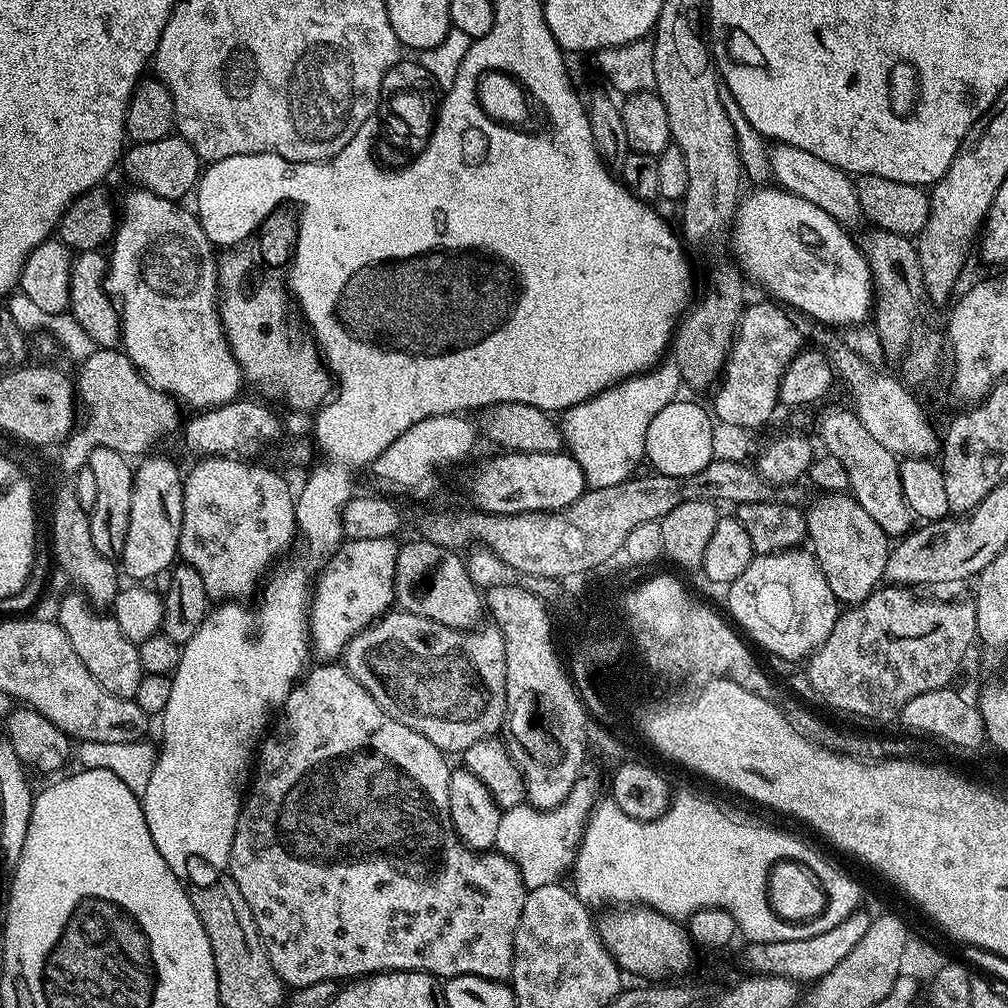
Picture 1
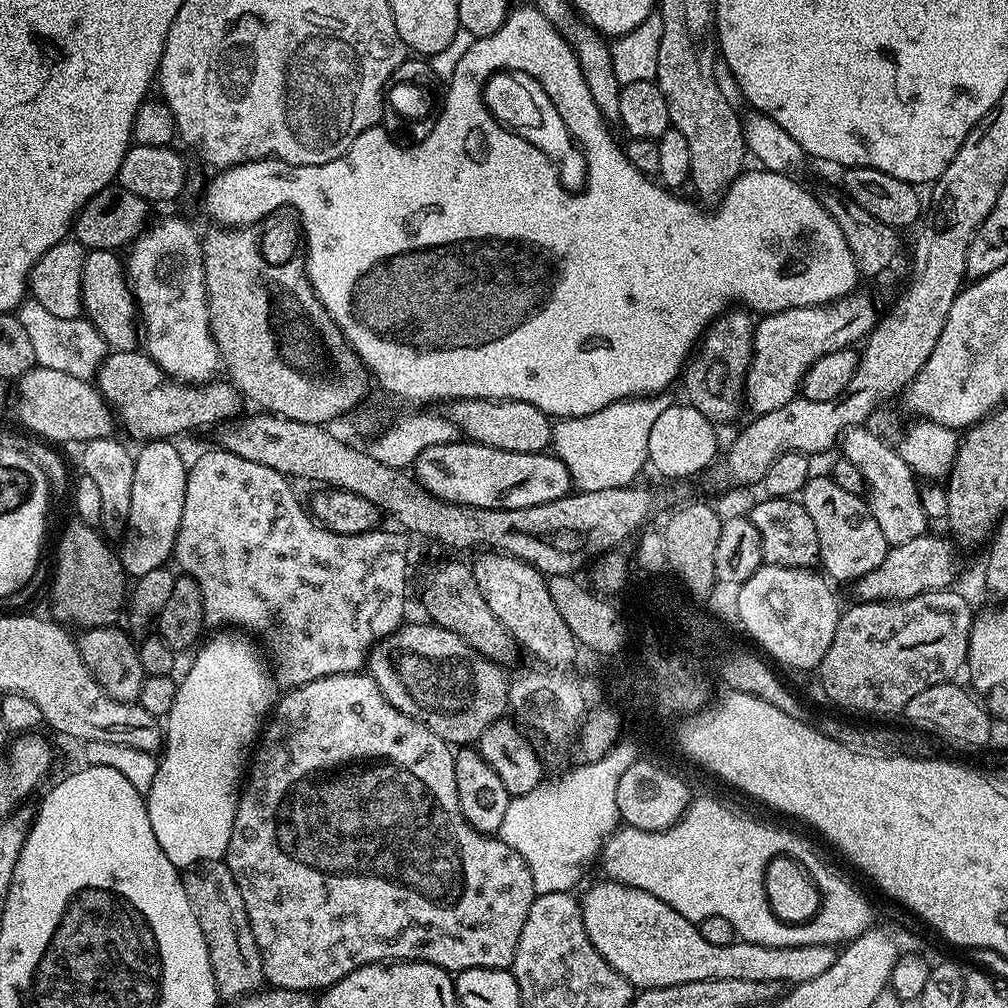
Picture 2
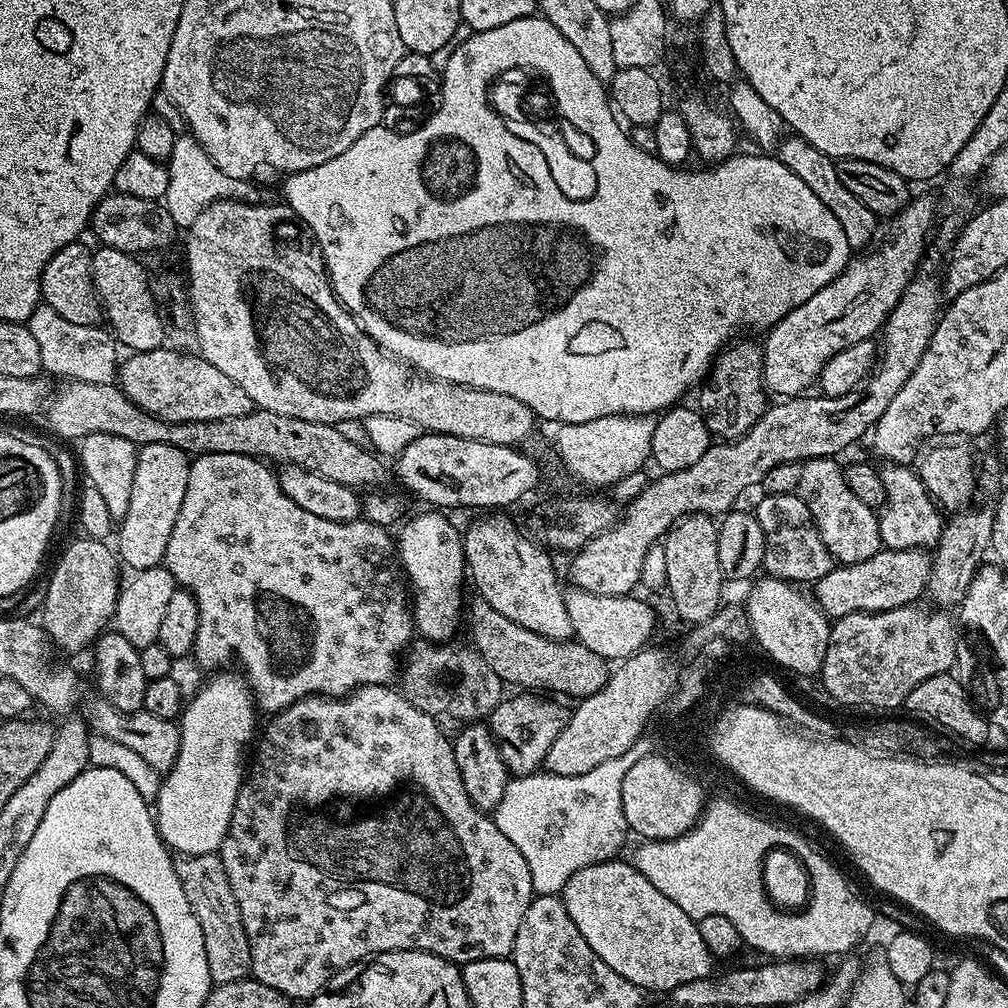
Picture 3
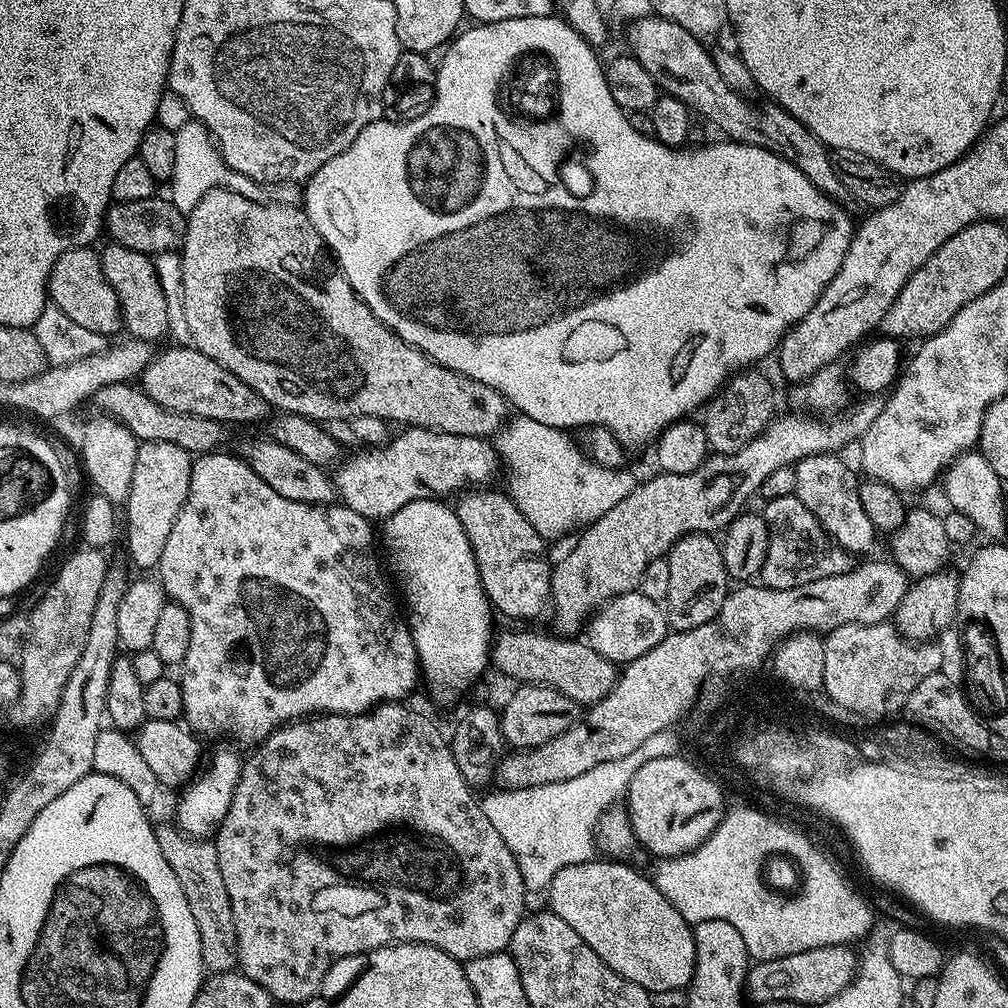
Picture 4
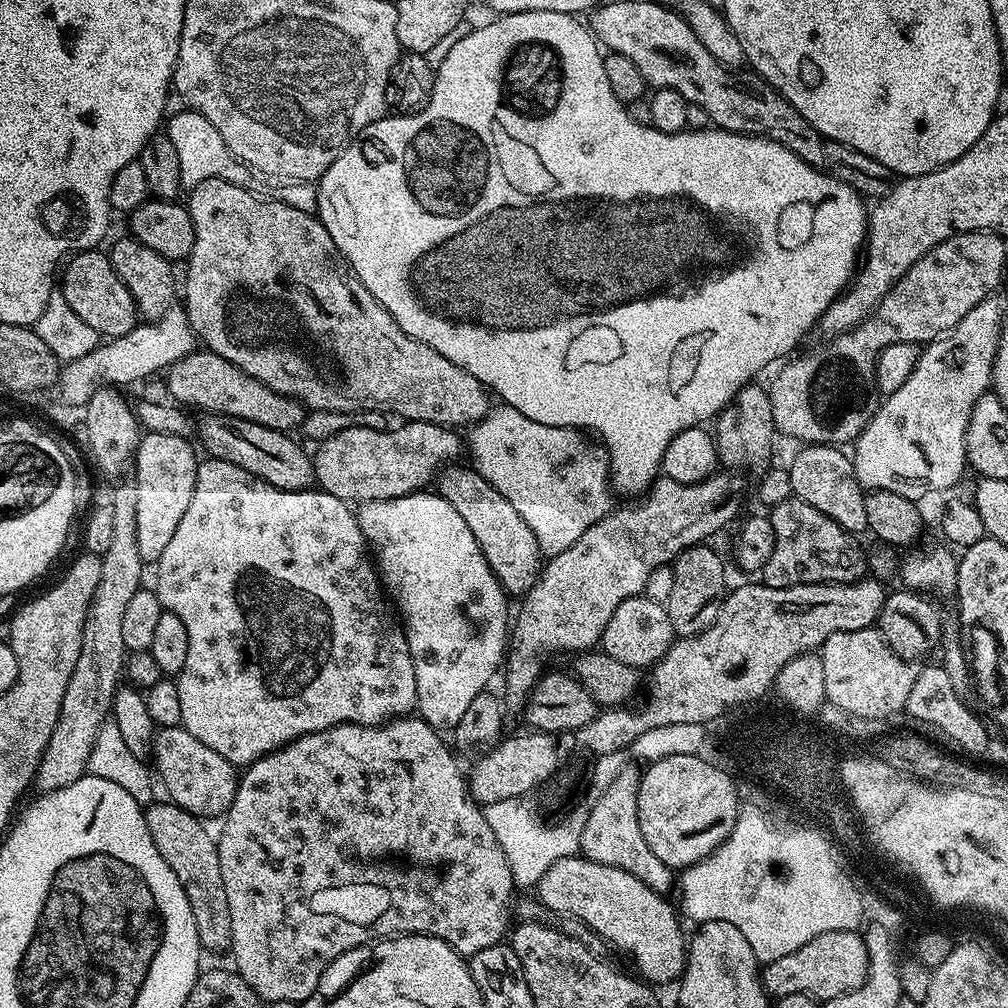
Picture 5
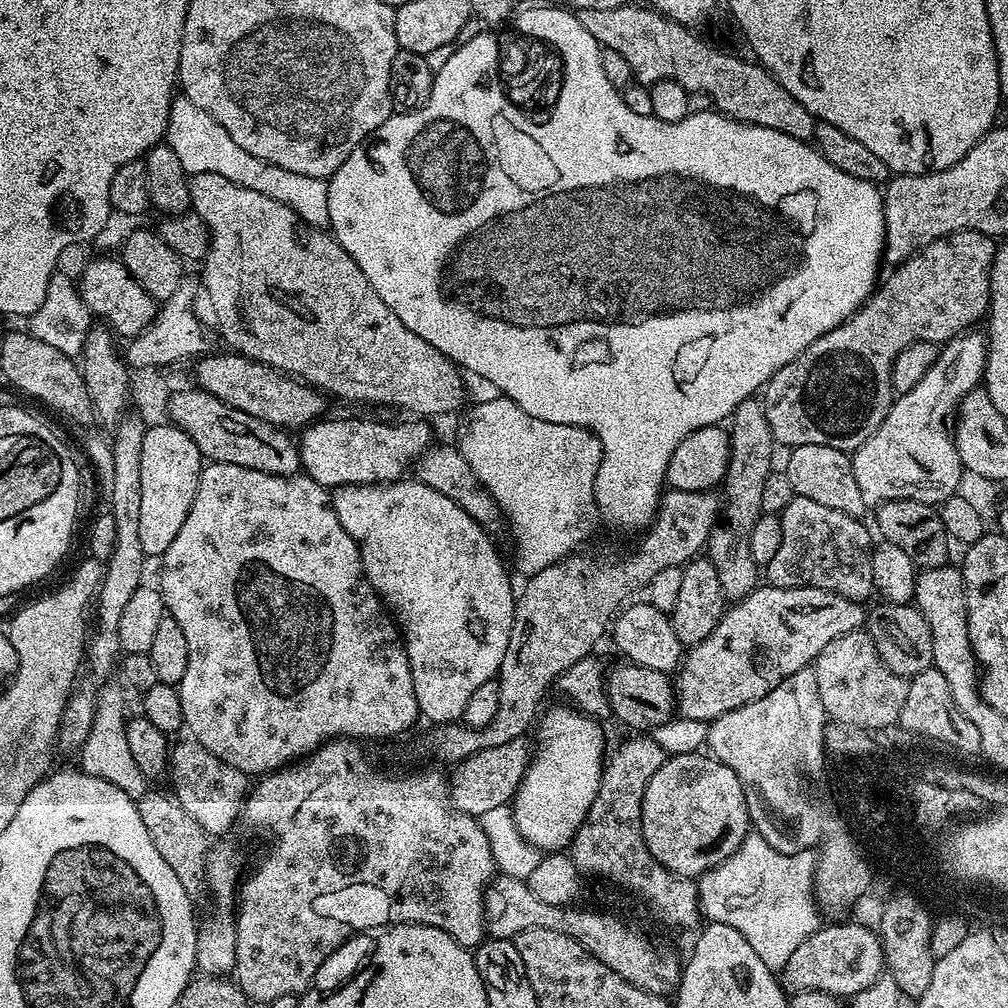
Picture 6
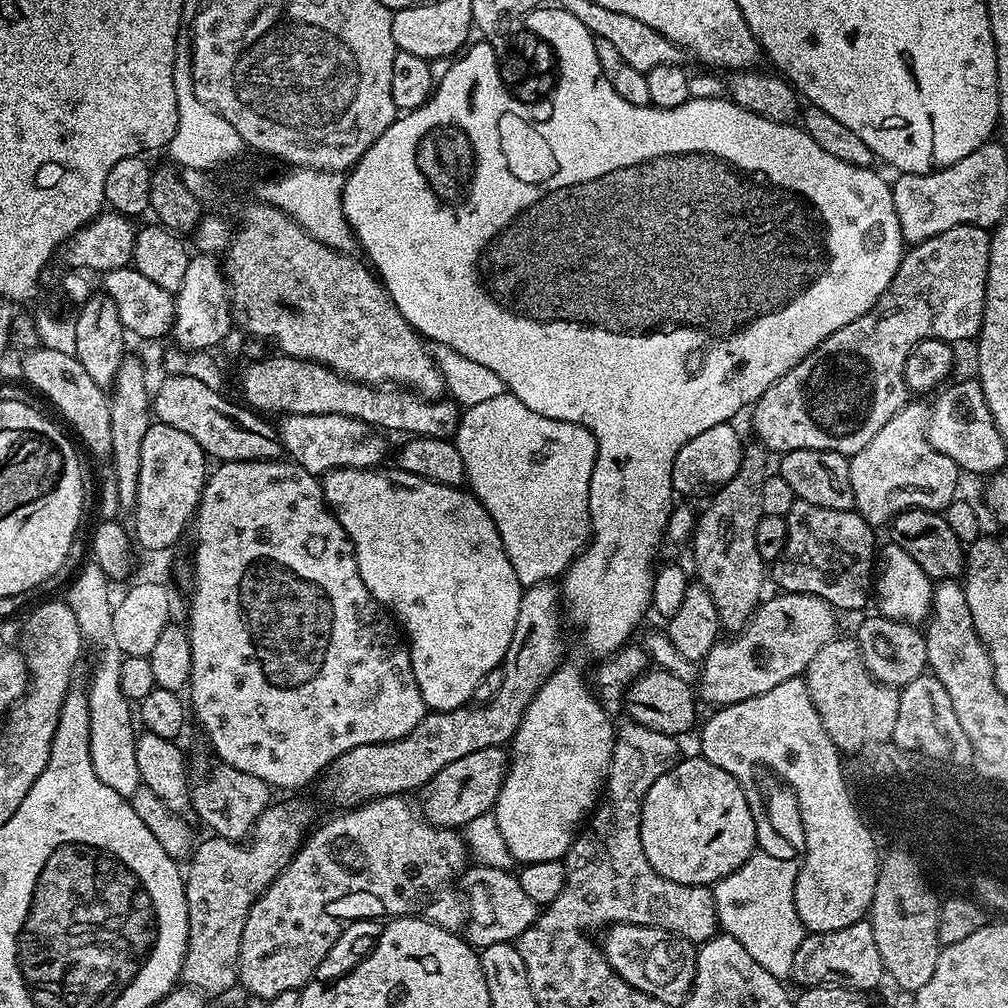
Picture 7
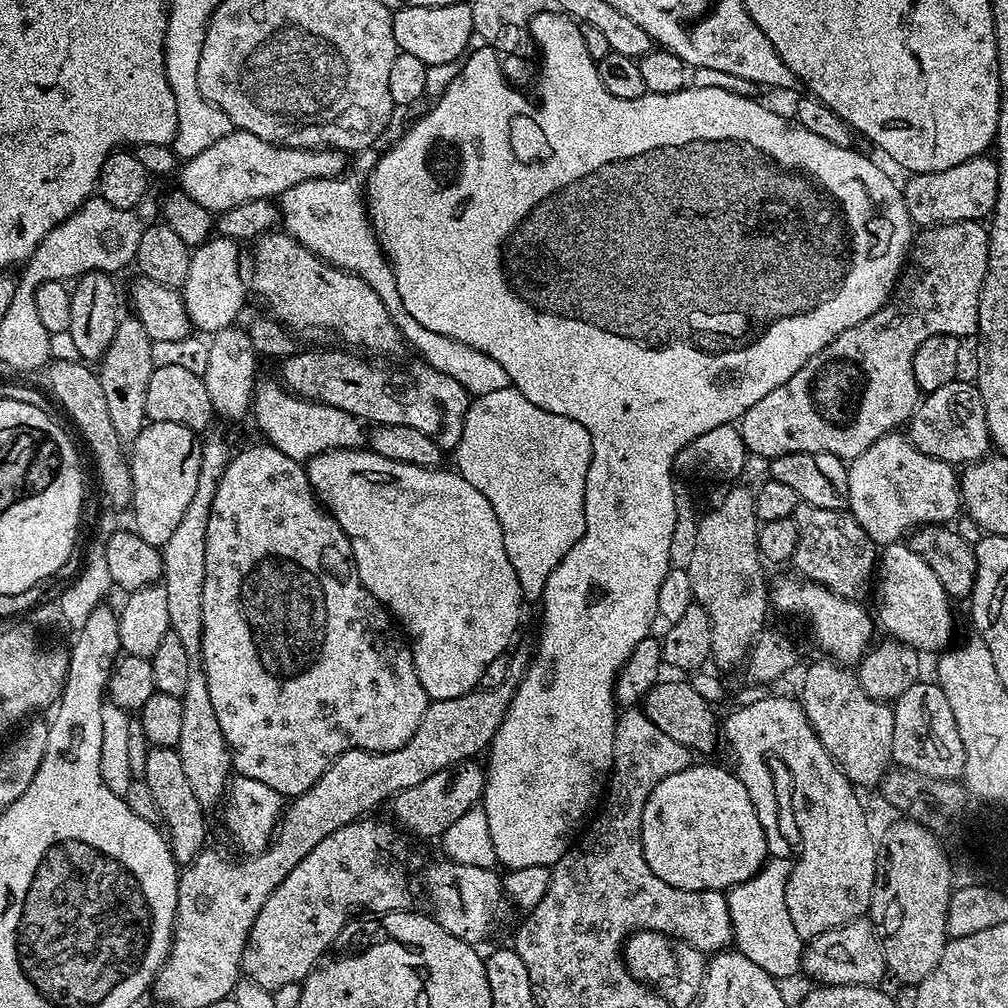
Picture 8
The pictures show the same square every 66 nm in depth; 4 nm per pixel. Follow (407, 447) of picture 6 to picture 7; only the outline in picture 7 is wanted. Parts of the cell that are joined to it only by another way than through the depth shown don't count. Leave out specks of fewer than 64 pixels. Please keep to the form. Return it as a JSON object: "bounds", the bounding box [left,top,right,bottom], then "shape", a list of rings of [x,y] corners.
{"bounds":[279,414,388,478],"shape":[[[284,414],[279,420],[281,449],[287,459],[302,466],[311,476],[320,478],[336,468],[375,468],[385,463],[384,455],[388,452],[385,437],[358,418],[342,414]]]}

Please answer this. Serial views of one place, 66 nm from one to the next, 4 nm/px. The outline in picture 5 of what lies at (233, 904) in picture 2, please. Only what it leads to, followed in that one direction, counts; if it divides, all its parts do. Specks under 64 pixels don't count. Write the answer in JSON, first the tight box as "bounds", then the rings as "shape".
{"bounds":[143,802,232,953],"shape":[[[153,802],[143,809],[144,828],[150,830],[152,844],[158,846],[161,860],[174,870],[176,882],[186,890],[190,910],[198,930],[200,947],[205,953],[227,953],[232,947],[230,906],[226,902],[226,886],[222,882],[222,866],[218,866],[216,840],[203,828],[201,817],[193,816],[171,802]]]}

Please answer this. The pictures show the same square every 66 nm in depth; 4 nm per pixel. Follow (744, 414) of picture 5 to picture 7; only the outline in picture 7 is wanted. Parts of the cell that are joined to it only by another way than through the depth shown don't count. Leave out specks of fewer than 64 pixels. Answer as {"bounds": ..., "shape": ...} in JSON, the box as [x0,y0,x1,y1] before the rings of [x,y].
{"bounds":[690,442,770,634],"shape":[[[748,442],[744,445],[744,457],[737,473],[729,481],[715,489],[716,497],[708,504],[708,509],[699,513],[696,530],[690,541],[692,560],[696,563],[695,579],[710,590],[710,598],[714,598],[714,606],[718,606],[718,618],[721,629],[725,633],[735,634],[748,625],[753,612],[760,607],[766,584],[766,562],[762,554],[758,554],[757,531],[758,522],[764,515],[762,510],[762,482],[770,475],[768,468],[769,453],[763,444]]]}

